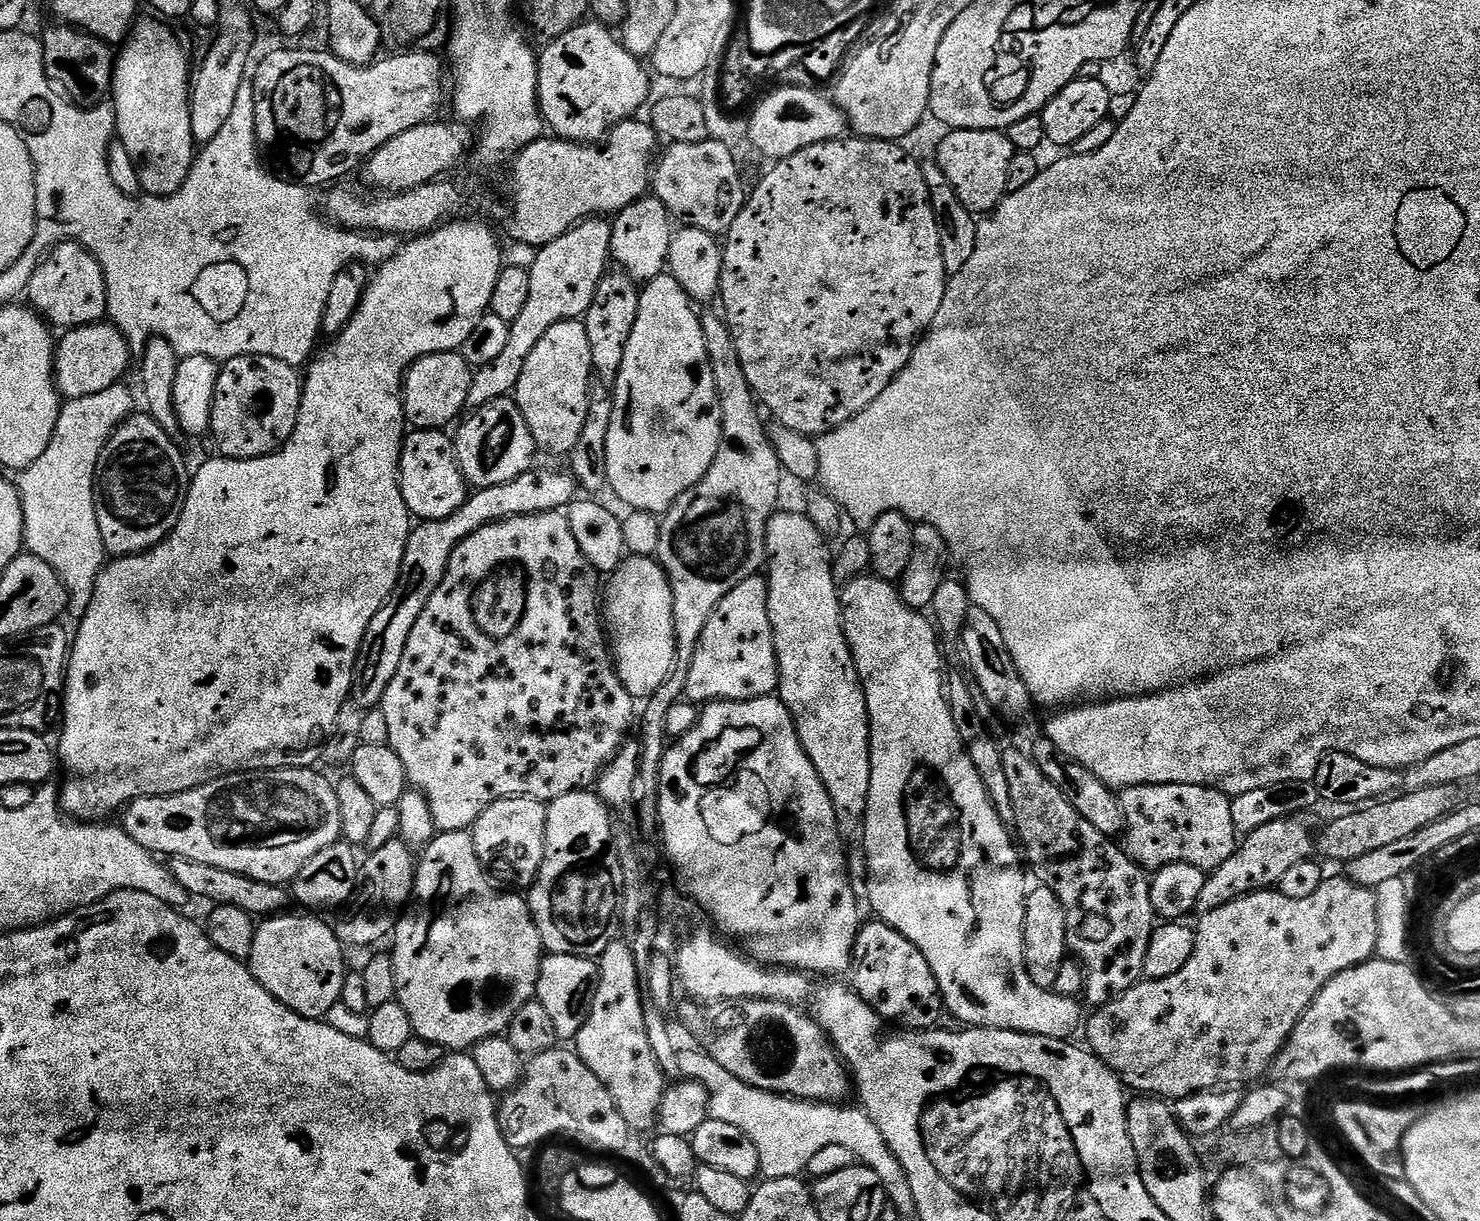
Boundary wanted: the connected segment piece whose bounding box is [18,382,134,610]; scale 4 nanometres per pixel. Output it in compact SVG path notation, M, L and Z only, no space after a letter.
M121 382L110 386L110 390L101 390L87 398L64 400L58 414L58 426L54 426L54 438L50 438L50 446L46 446L46 451L42 453L42 458L38 458L38 462L19 473L18 487L24 515L24 548L27 555L42 558L42 562L46 562L59 574L64 589L69 594L71 607L76 607L77 610L87 608L96 575L106 563L102 534L98 530L94 494L96 467L98 458L116 427L133 415L132 392L126 385L127 383Z

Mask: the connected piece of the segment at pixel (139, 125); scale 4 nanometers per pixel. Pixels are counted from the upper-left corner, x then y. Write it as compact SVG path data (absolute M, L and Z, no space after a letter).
M137 19L130 35L123 41L116 56L116 66L112 69L110 103L116 112L114 131L120 135L117 136L119 144L126 146L130 158L134 158L141 189L149 196L172 196L188 181L192 162L198 155L198 145L190 130L188 101L194 64L192 68L183 42L164 25L167 23L163 19L155 19Z

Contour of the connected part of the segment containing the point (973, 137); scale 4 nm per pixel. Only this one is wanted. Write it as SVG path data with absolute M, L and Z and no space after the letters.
M958 128L947 133L948 137L936 148L934 159L942 166L954 194L973 214L990 214L1008 195L1006 170L1010 170L1010 158L1014 158L1016 148L1003 131L966 130Z

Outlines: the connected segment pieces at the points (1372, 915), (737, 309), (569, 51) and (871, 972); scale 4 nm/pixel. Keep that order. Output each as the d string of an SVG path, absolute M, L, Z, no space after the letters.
M1340 874L1333 878L1326 878L1322 881L1321 885L1318 886L1318 890L1311 894L1308 898L1288 898L1286 894L1279 890L1265 890L1263 892L1251 892L1249 896L1243 896L1238 898L1234 902L1226 902L1226 906L1218 906L1218 910L1210 910L1209 912L1203 913L1199 917L1200 921L1195 921L1194 927L1196 929L1196 941L1194 942L1194 954L1190 954L1190 962L1186 962L1186 966L1182 966L1182 970L1178 970L1178 974L1170 974L1170 978L1158 978L1157 980L1149 980L1147 978L1141 979L1140 983L1135 984L1130 990L1126 990L1122 995L1115 996L1108 1004L1101 1004L1095 1009L1096 1012L1092 1017L1087 1017L1086 1028L1088 1024L1088 1041L1086 1041L1087 1047L1091 1052L1109 1068L1110 1071L1116 1073L1120 1077L1121 1081L1129 1089L1137 1088L1137 1093L1140 1094L1155 1094L1160 1098L1167 1098L1172 1102L1179 1102L1185 1100L1188 1096L1193 1096L1195 1092L1209 1092L1211 1090L1219 1089L1221 1086L1241 1086L1247 1080L1250 1082L1256 1082L1261 1079L1260 1075L1264 1071L1273 1067L1276 1056L1280 1053L1284 1045L1288 1043L1289 1037L1292 1036L1292 1031L1297 1022L1302 1018L1302 1014L1308 1009L1314 1002L1316 995L1326 986L1326 982L1330 982L1338 974L1342 974L1347 968L1356 968L1359 964L1365 964L1366 961L1373 959L1376 956L1376 943L1378 942L1378 902L1376 901L1376 893L1371 888L1367 888L1362 884L1356 884L1355 881L1349 880L1347 875Z
M841 138L839 140L827 140L821 144L815 144L809 148L798 150L798 154L788 156L784 160L773 163L772 169L765 174L760 180L760 185L756 189L751 189L750 195L744 201L744 208L738 214L738 218L734 218L734 226L730 226L730 230L726 234L726 239L722 244L724 254L724 265L722 266L722 274L720 275L719 299L724 299L723 315L728 322L728 328L732 332L732 337L736 343L738 350L738 358L742 362L742 370L746 370L746 382L750 382L752 393L755 394L757 401L765 409L772 411L772 416L776 419L775 423L782 428L789 428L803 436L819 438L827 434L830 430L834 430L838 426L842 426L846 422L850 422L850 418L854 418L858 414L862 414L862 410L866 410L866 406L870 406L870 402L874 402L874 398L878 398L878 394L882 394L882 390L886 390L886 386L890 386L890 382L898 375L906 366L906 362L910 362L910 358L916 349L916 343L920 337L928 331L928 327L934 322L934 314L938 314L938 306L942 306L942 298L946 294L946 286L948 285L948 271L942 262L942 238L940 237L940 222L936 212L932 208L930 202L930 194L926 186L926 178L924 177L924 169L921 161L915 160L906 149L900 148L899 143L891 140L870 140L867 138Z
M581 22L562 34L557 40L545 43L538 56L538 86L536 98L545 125L552 128L562 140L573 140L575 144L594 144L623 120L631 120L648 100L648 76L644 73L641 61L624 45L623 39L616 36L611 27L599 22Z
M865 923L857 934L853 947L850 984L858 995L886 1022L908 1030L932 1030L937 1027L940 1012L945 1011L944 998L940 995L938 978L930 970L930 962L897 928L889 924Z

